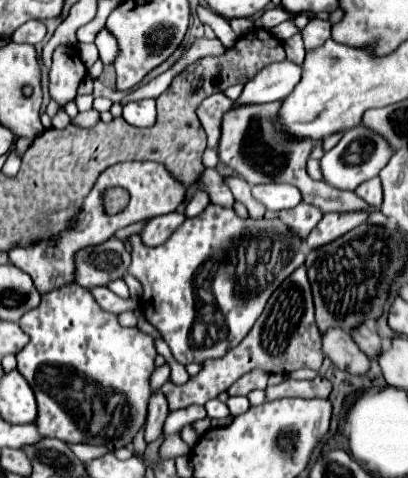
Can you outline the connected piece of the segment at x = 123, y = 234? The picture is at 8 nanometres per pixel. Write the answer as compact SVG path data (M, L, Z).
M141 221L141 222L129 225L125 228L118 230L114 236L119 240L121 240L124 243L126 250L129 253L131 253L132 248L129 242L129 237L134 233L140 232L144 228L144 225L146 225L146 223L148 223L148 221Z

